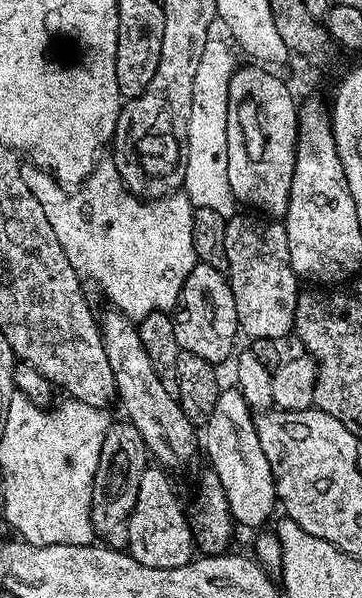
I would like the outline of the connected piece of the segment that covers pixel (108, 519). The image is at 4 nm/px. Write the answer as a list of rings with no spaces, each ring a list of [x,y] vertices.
[[[112,421],[101,444],[101,456],[91,489],[91,528],[94,537],[112,550],[123,550],[129,540],[129,520],[137,502],[137,488],[149,465],[149,451],[132,422]]]

